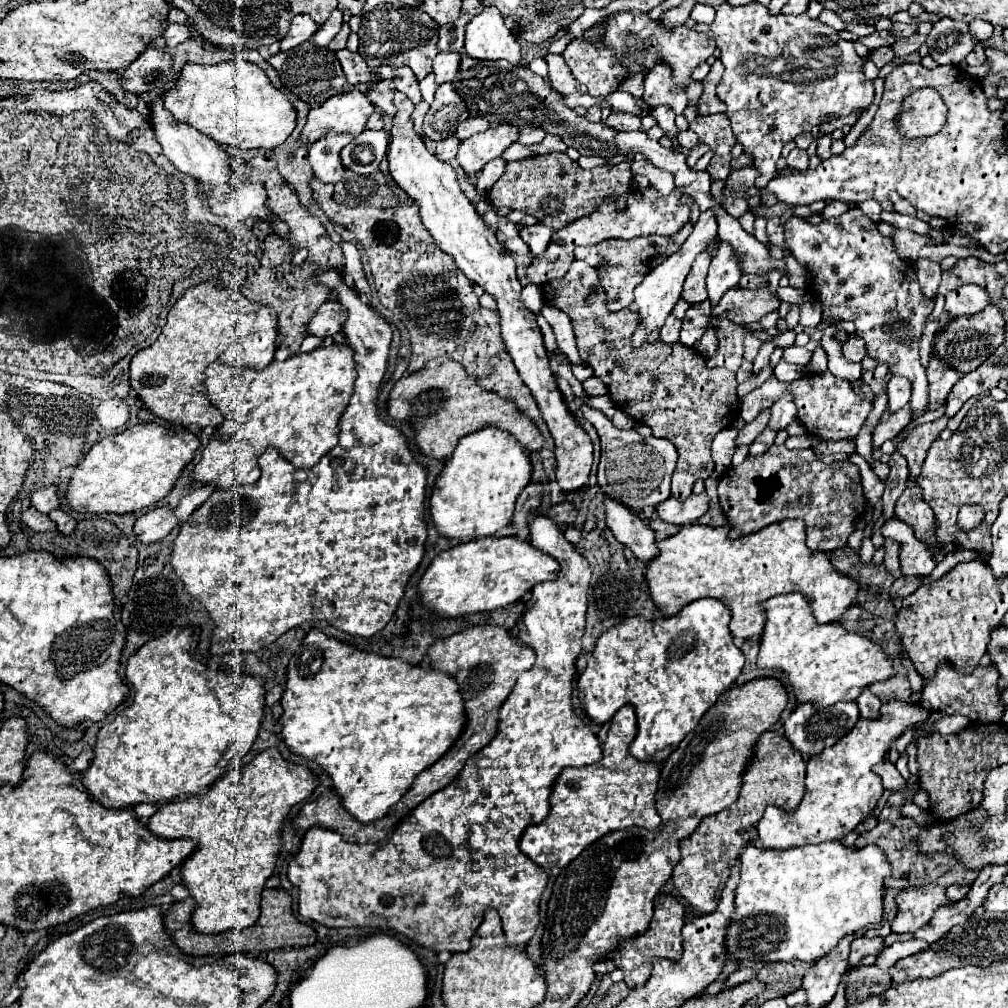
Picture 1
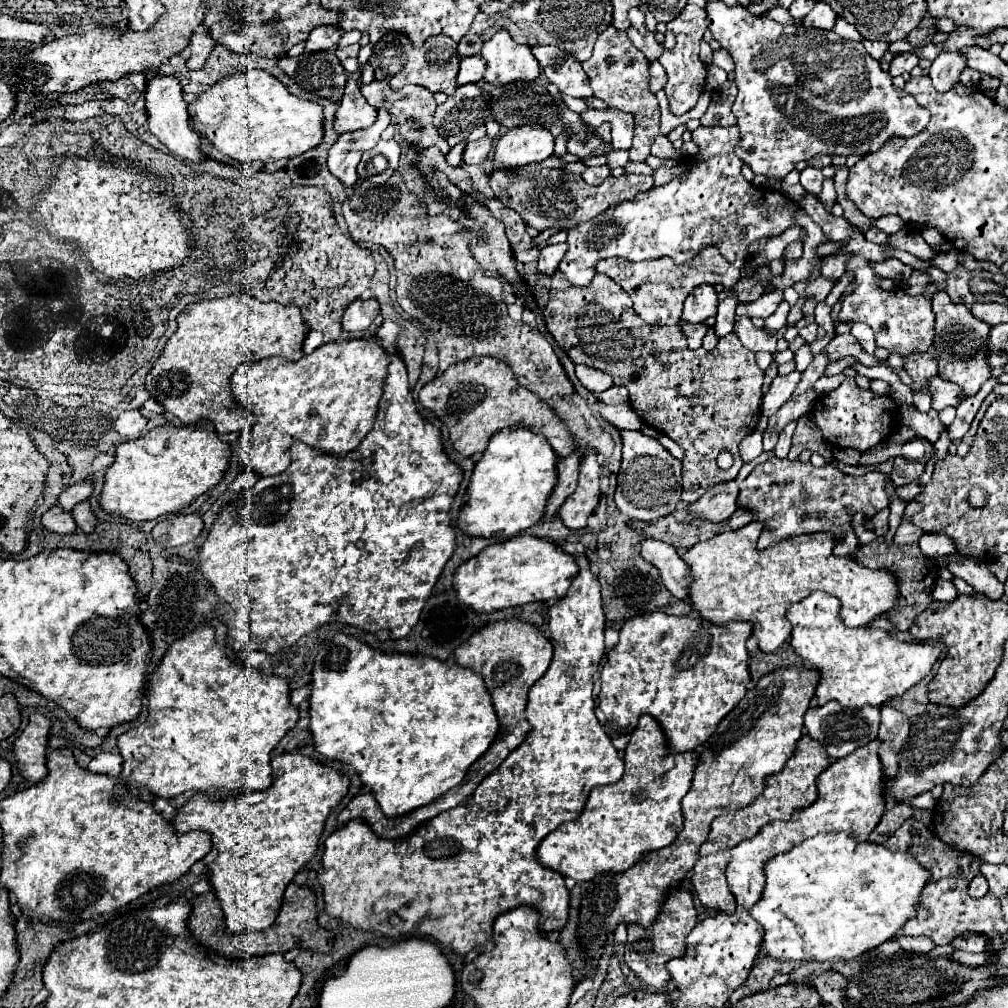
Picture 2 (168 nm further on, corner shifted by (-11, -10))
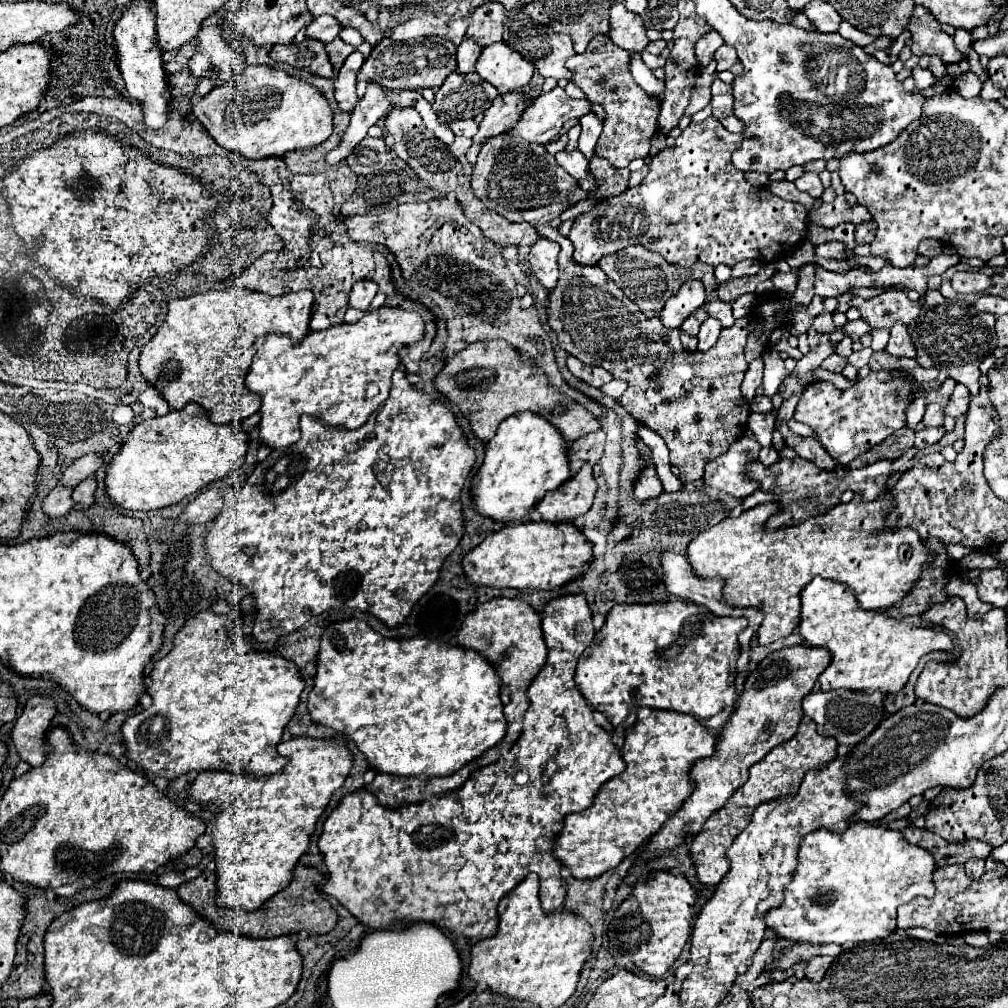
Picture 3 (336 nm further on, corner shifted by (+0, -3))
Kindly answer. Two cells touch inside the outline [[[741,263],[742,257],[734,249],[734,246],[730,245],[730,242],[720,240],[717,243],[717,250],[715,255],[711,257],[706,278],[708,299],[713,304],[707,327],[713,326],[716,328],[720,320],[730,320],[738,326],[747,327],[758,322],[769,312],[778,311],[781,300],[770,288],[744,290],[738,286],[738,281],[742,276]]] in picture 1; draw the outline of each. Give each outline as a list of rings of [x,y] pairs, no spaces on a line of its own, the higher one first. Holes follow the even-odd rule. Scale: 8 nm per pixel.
[[[720,240],[717,243],[717,250],[709,266],[706,286],[708,299],[713,305],[717,304],[722,295],[729,288],[738,285],[742,276],[742,257],[730,242]]]
[[[734,286],[713,305],[707,327],[716,328],[720,320],[730,320],[742,327],[758,322],[769,312],[778,311],[781,300],[770,288],[749,290]]]

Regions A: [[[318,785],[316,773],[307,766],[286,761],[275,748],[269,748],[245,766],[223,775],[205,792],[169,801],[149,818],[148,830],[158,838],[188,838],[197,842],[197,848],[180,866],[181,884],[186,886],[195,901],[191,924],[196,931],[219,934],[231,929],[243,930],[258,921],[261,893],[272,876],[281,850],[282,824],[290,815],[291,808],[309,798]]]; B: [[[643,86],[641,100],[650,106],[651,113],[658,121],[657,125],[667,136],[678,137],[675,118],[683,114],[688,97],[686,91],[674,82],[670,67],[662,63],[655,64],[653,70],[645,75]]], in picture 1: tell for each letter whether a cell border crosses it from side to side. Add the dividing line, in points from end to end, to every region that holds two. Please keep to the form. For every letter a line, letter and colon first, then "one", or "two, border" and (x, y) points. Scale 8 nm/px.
A: one
B: two, border (651, 109), (658, 105), (667, 105), (676, 114)

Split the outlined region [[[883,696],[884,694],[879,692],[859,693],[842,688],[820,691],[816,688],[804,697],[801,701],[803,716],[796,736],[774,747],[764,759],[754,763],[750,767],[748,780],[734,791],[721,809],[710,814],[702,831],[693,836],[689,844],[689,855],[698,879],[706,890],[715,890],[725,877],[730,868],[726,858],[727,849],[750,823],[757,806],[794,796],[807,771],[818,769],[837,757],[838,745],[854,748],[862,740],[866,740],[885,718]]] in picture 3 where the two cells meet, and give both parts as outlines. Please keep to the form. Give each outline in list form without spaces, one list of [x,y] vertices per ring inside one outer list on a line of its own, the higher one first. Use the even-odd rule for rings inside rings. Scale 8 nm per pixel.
[[[816,688],[804,697],[801,707],[803,715],[815,723],[818,734],[833,738],[839,745],[854,748],[862,740],[866,740],[885,718],[883,696],[879,692],[859,693],[842,688],[820,691]]]
[[[803,715],[796,736],[774,747],[764,759],[750,767],[748,780],[734,791],[721,809],[710,814],[710,818],[704,822],[702,831],[693,836],[689,844],[690,859],[694,863],[700,883],[706,890],[710,892],[715,890],[725,877],[730,868],[730,863],[726,858],[727,849],[750,823],[757,806],[783,797],[794,796],[807,771],[818,769],[837,757],[838,745],[833,738],[818,734],[815,723],[808,716]]]

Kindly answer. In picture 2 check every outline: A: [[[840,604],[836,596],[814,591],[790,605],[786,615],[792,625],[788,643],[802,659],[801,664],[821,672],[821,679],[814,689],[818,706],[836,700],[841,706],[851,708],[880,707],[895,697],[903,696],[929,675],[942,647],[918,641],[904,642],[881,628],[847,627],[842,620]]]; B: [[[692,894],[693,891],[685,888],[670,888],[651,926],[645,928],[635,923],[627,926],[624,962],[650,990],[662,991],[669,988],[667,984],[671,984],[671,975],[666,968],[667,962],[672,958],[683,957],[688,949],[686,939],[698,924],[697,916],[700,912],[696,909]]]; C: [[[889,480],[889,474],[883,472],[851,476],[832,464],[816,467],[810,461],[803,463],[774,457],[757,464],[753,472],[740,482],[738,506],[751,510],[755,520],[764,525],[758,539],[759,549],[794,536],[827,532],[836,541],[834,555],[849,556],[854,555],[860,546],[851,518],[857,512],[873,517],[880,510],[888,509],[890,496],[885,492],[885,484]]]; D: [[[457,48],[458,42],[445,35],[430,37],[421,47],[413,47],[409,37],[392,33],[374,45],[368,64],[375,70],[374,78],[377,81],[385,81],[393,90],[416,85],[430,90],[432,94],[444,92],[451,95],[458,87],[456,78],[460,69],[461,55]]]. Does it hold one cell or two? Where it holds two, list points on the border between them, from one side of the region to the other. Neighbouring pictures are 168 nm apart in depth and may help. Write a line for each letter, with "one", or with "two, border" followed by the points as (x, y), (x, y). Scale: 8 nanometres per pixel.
A: one
B: one
C: one
D: one

